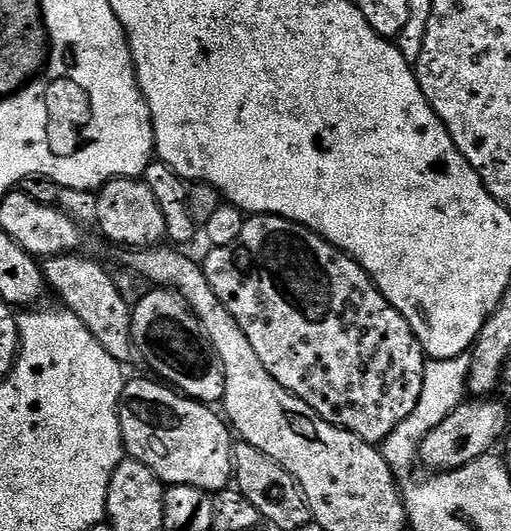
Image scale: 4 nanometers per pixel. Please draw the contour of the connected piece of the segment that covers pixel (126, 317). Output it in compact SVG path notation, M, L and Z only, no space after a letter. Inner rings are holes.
M65 252L61 256L51 256L44 261L46 285L62 300L64 307L76 314L79 322L91 330L91 334L111 354L111 358L128 362L135 356L133 347L133 310L123 302L123 294L115 287L110 269L96 264L93 260L77 252Z

